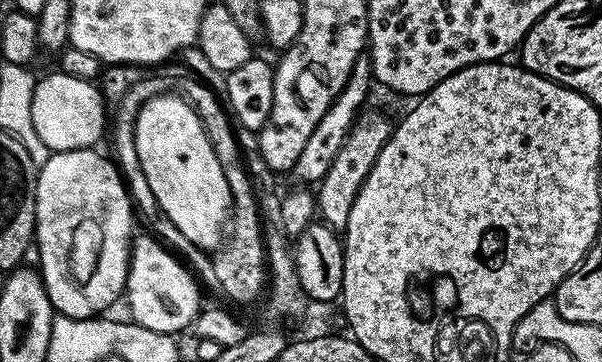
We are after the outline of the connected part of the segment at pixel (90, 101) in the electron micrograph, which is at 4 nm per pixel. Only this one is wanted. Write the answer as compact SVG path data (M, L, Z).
M61 71L44 78L40 77L34 84L32 95L32 123L36 133L51 152L87 149L106 131L106 112L103 94L95 88L93 82L76 79Z

